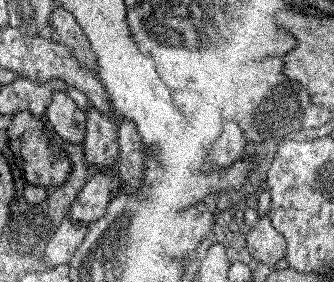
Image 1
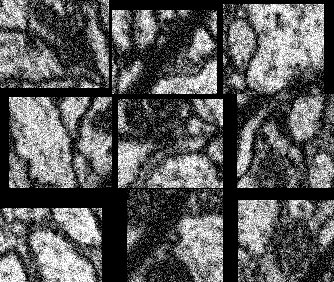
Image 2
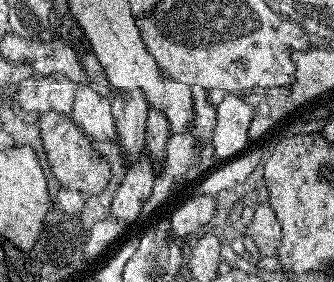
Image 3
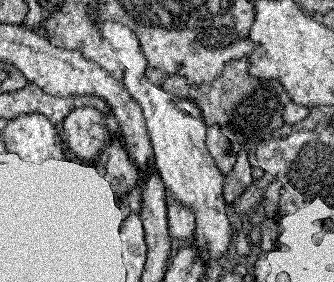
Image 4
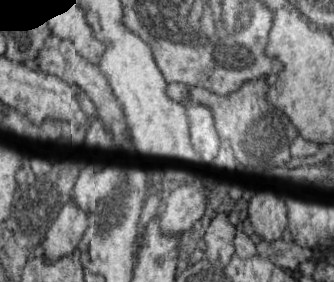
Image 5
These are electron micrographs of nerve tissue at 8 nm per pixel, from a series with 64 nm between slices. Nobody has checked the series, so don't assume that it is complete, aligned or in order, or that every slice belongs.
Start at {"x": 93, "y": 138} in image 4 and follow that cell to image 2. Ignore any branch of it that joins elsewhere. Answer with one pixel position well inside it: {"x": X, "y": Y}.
{"x": 74, "y": 215}

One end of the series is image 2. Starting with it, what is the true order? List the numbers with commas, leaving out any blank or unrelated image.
2, 3, 1, 5, 4

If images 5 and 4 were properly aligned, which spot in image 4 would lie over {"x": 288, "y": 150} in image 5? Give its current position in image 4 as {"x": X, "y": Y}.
{"x": 281, "y": 117}

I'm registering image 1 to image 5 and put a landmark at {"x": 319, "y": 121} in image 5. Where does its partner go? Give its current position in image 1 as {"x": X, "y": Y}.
{"x": 331, "y": 88}

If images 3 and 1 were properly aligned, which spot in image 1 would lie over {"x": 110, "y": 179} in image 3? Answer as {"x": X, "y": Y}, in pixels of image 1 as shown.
{"x": 78, "y": 173}

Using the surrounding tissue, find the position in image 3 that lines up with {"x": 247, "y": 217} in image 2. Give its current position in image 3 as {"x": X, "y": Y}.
{"x": 22, "y": 212}

